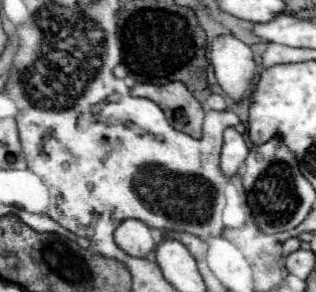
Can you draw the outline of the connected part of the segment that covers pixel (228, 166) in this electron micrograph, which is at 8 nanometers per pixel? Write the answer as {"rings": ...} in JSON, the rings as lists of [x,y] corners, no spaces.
{"rings":[[[229,127],[225,129],[223,137],[223,151],[221,151],[221,169],[225,175],[233,175],[243,167],[243,161],[247,159],[247,145],[243,135],[235,129]]]}

